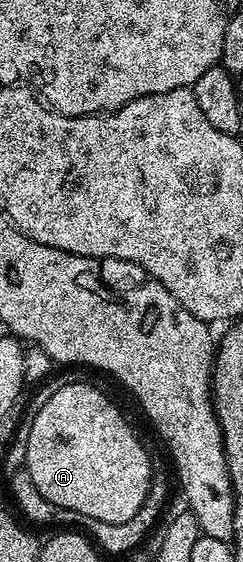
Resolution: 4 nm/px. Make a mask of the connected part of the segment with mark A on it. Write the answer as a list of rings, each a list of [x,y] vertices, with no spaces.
[[[84,381],[60,385],[40,405],[28,425],[28,442],[24,445],[23,468],[28,470],[34,487],[65,514],[77,513],[88,521],[126,523],[138,515],[138,507],[154,484],[152,461],[138,434],[132,430],[124,413],[103,393]]]

